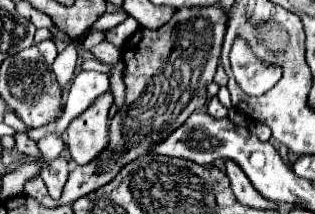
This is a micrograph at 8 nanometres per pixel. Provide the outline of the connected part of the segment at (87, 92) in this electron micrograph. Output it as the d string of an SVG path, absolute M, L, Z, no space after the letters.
M81 71L69 89L67 95L67 103L65 103L65 111L63 115L39 129L29 129L29 137L33 137L35 141L39 141L43 135L49 133L63 133L67 129L67 123L77 117L77 113L85 111L85 107L89 107L89 103L93 103L99 95L103 95L109 89L109 75L107 73L99 73L99 71Z

